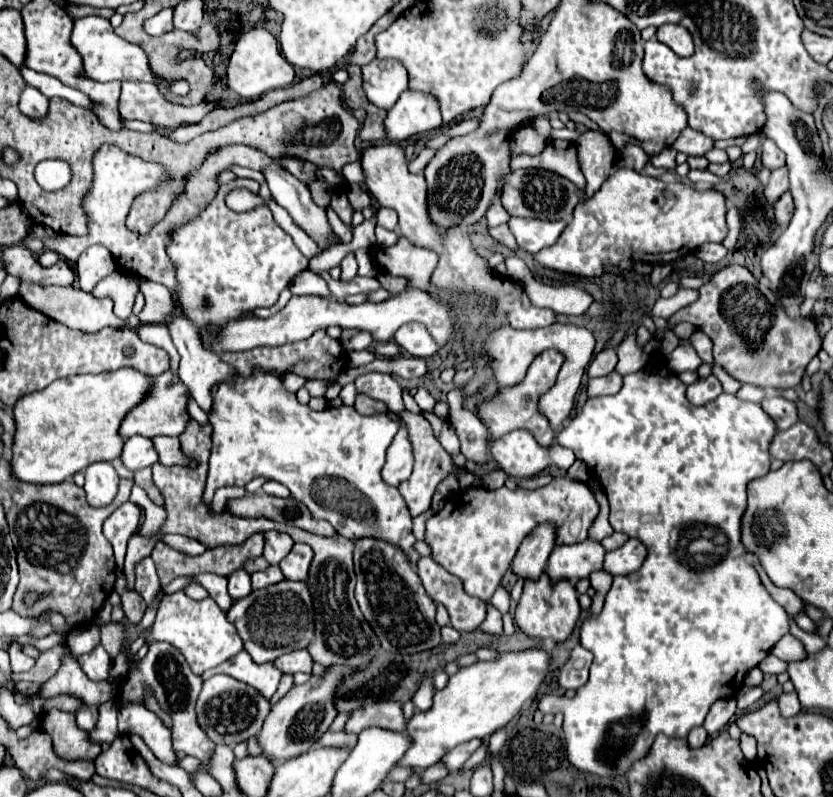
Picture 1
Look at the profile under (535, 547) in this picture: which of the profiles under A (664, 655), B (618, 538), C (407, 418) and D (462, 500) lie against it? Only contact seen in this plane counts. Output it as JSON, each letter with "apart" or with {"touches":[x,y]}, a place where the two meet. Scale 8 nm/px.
{"A":"apart","B":"apart","C":"apart","D":{"touches":[530,533]}}

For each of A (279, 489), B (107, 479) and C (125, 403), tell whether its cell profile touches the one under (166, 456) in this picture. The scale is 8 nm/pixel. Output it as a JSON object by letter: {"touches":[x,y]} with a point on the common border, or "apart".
{"A":"apart","B":"apart","C":"apart"}

